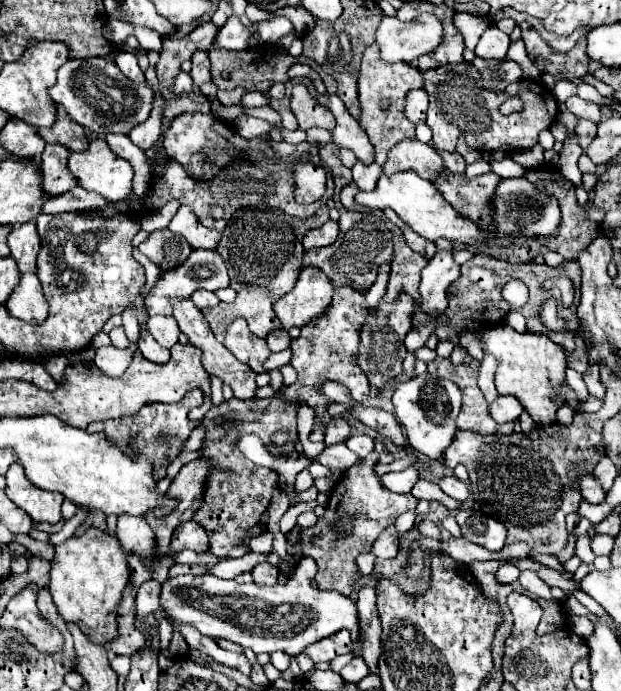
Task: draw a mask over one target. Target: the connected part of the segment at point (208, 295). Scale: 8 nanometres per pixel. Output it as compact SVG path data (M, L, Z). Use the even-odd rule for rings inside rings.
M196 290L192 296L192 302L200 308L200 310L204 310L204 308L212 308L212 306L216 306L220 300L218 300L218 296L214 294L214 292L208 292L208 290Z

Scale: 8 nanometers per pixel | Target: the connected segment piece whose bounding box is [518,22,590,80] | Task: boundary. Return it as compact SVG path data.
M520 22L518 26L522 30L526 52L540 72L550 74L556 80L574 80L586 74L590 62L586 54L586 36L582 36L568 54L558 54L538 36L538 32L528 22Z

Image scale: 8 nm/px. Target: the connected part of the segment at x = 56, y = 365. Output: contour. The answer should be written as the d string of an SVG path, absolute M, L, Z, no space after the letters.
M65 355L53 356L48 358L43 366L53 377L57 384L61 384L66 367L70 364Z

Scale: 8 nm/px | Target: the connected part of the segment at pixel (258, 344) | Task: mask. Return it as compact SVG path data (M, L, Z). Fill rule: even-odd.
M236 318L228 324L226 328L226 340L224 346L244 364L248 364L254 372L264 372L262 364L266 362L266 358L270 356L270 350L264 342L264 338L254 336L248 330L248 324L244 322L244 318Z

